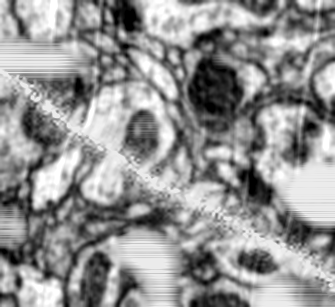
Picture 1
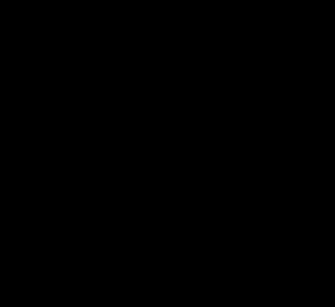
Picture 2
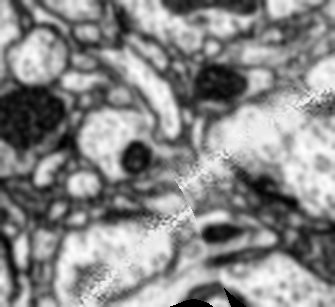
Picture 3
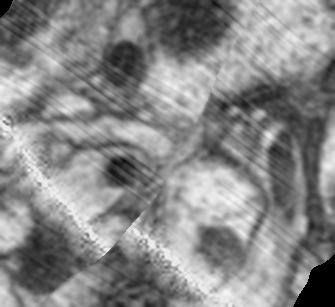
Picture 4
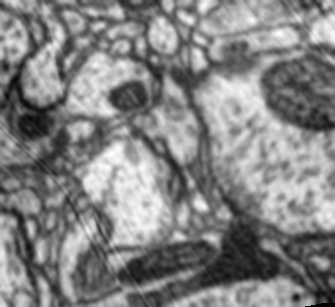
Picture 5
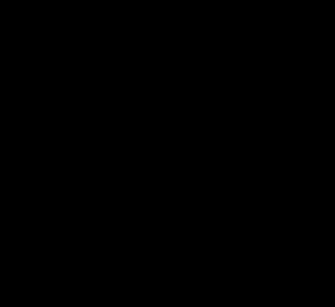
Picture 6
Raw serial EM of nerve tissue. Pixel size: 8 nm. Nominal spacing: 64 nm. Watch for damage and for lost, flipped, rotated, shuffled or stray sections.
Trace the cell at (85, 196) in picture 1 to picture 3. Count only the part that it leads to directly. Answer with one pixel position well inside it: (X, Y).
(86, 185)

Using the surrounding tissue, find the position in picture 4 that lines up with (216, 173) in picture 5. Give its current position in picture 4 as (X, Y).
(221, 102)

